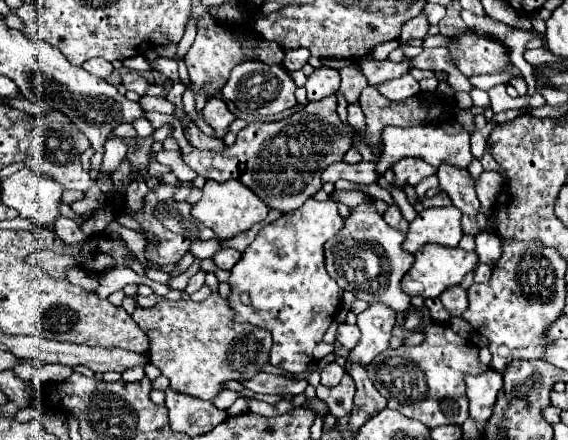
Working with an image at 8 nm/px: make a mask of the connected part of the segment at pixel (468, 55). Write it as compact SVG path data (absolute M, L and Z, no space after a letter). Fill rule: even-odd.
M461 32L457 38L459 40L451 44L449 50L453 58L457 58L457 68L461 74L495 74L513 66L507 48L497 40L479 36L475 32Z

